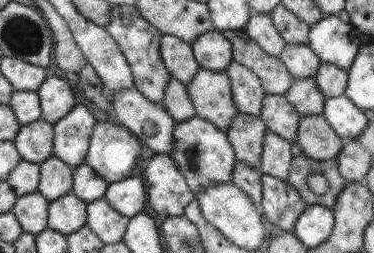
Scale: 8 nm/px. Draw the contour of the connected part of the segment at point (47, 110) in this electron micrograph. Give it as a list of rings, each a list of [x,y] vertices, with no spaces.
[[[48,77],[37,92],[41,96],[43,119],[50,123],[55,124],[75,108],[76,97],[72,87],[60,77]]]

